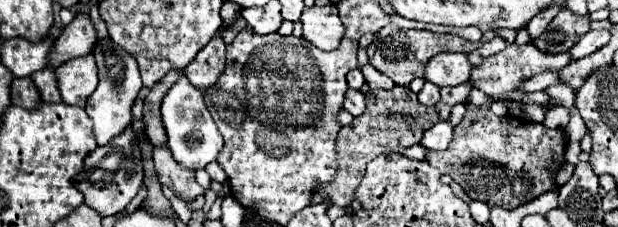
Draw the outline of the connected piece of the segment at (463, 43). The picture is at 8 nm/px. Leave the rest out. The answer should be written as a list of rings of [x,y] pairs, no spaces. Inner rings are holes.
[[[389,24],[375,34],[375,42],[371,42],[371,46],[367,48],[367,56],[369,56],[369,64],[379,72],[383,72],[385,76],[389,76],[395,84],[409,84],[413,78],[423,76],[425,64],[431,56],[439,52],[469,54],[479,46],[481,42],[469,42],[453,34],[435,34],[429,30],[401,30],[395,24]]]

